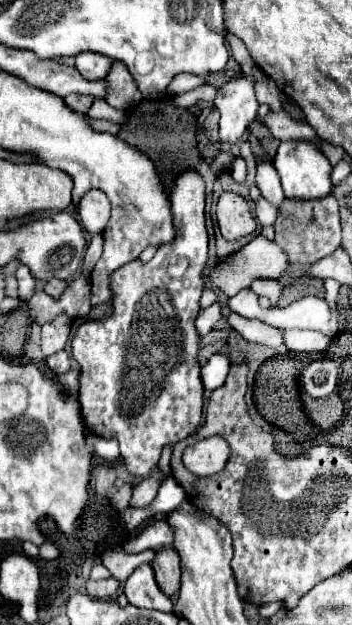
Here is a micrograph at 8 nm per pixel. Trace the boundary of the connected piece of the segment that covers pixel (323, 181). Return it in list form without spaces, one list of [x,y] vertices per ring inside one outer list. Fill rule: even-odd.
[[[284,141],[284,143],[280,143],[276,159],[274,159],[274,169],[280,175],[286,199],[316,201],[316,199],[324,199],[326,195],[332,193],[332,181],[330,181],[332,165],[322,155],[322,151],[312,143],[304,143],[304,141],[292,141],[292,143]]]

